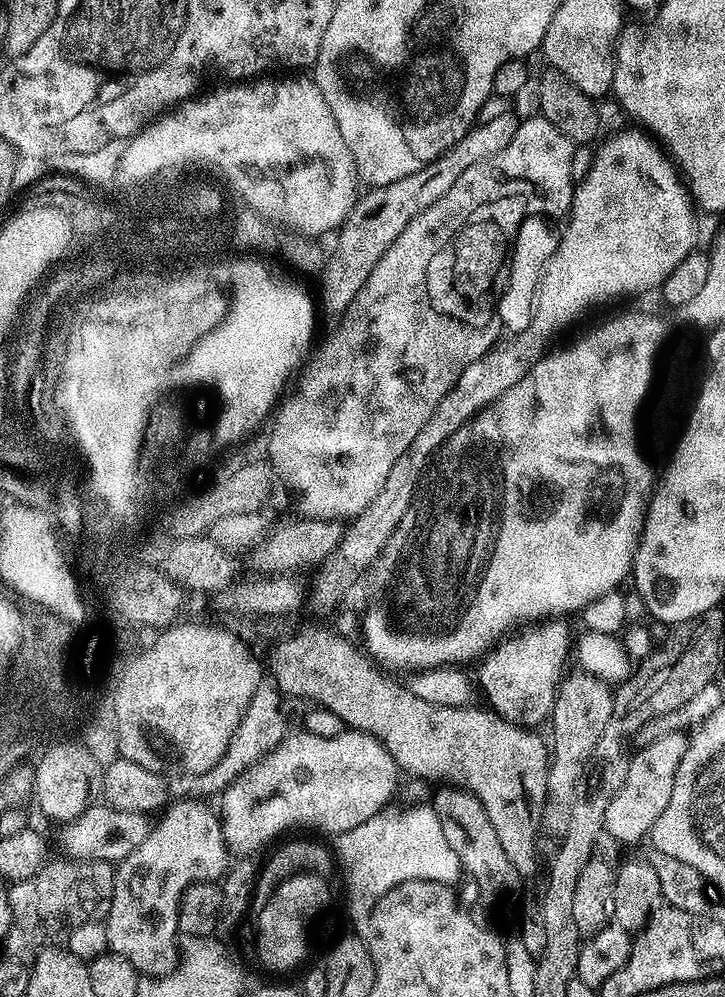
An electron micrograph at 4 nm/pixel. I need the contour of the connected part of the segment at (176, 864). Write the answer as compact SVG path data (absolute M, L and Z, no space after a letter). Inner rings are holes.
M186 798L183 800L175 801L166 808L161 816L157 819L155 826L152 828L150 834L147 836L146 841L143 842L142 846L138 846L137 850L131 852L130 855L121 861L112 877L112 901L110 902L110 910L106 917L106 938L108 939L108 946L111 951L118 953L122 958L126 958L126 962L130 962L130 966L136 968L136 971L143 974L148 978L159 978L168 975L173 968L176 967L180 957L182 944L181 941L176 941L176 936L181 935L180 930L180 902L184 899L184 893L189 888L199 883L213 883L221 881L224 876L227 875L227 870L230 866L230 857L228 847L224 842L224 836L221 834L220 821L217 813L212 811L204 804L203 801Z

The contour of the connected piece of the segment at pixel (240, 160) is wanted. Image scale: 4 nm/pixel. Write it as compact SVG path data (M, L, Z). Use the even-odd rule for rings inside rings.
M276 78L220 86L217 92L209 96L197 95L157 116L150 124L149 131L140 129L129 139L126 154L119 165L119 175L137 182L165 165L220 164L232 181L248 191L249 199L266 208L268 216L289 219L289 228L302 232L305 237L320 238L323 232L335 233L358 199L354 154L350 154L342 139L338 122L334 122L334 114L330 114L330 106L326 106L326 98L322 98L322 90L318 90L315 79L272 79Z

